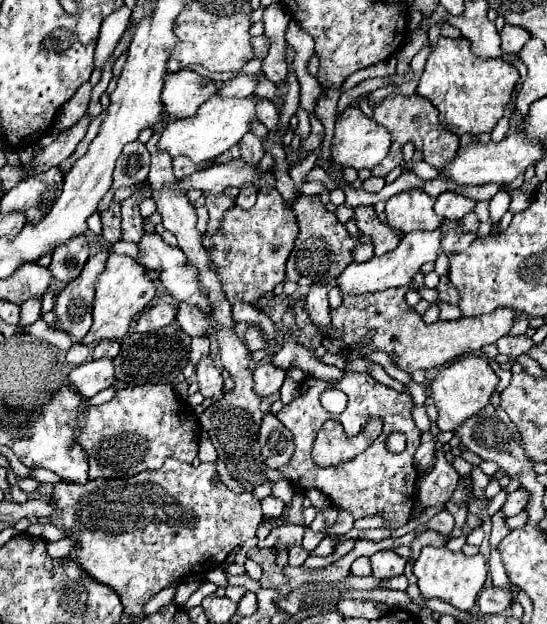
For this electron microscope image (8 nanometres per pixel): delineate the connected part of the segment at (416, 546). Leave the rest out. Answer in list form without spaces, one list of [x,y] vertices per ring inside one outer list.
[[[425,530],[421,534],[415,536],[415,540],[411,542],[411,562],[419,558],[419,552],[425,548],[425,546],[445,546],[447,544],[447,538],[445,536],[439,536],[437,532],[431,532],[431,530]]]

